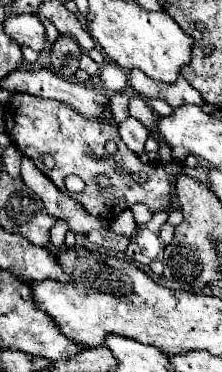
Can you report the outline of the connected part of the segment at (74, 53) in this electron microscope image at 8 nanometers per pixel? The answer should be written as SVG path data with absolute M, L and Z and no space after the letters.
M59 35L59 39L53 43L53 49L51 49L51 63L55 73L63 75L65 79L75 75L75 71L79 69L81 55L83 51L73 37Z

